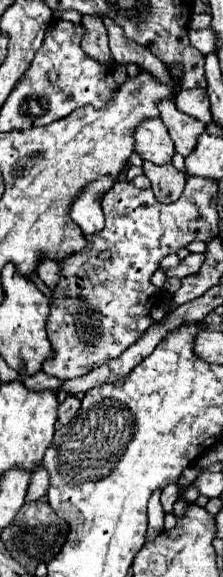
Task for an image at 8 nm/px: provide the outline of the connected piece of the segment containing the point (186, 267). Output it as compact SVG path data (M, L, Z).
M189 253L183 261L179 261L177 267L173 267L173 269L163 269L163 271L165 271L167 277L183 279L183 277L187 277L187 275L197 273L197 269L201 269L201 265L203 265L203 255L199 255L199 253Z

